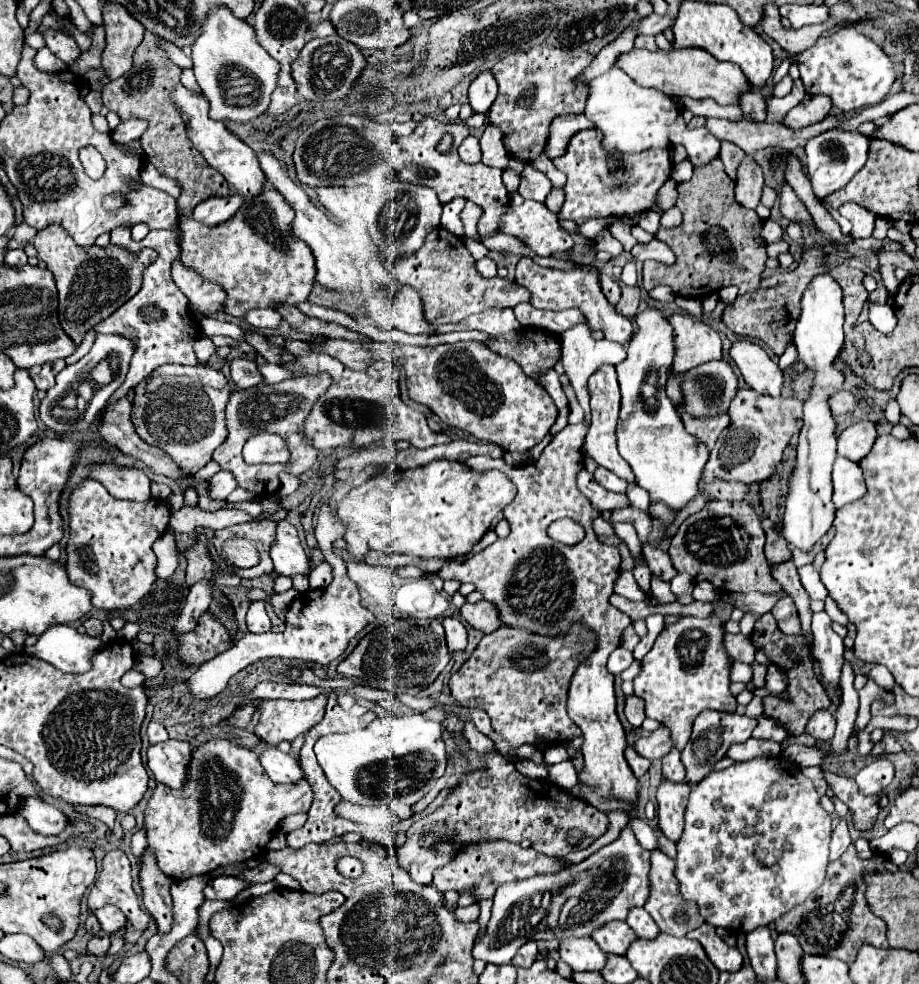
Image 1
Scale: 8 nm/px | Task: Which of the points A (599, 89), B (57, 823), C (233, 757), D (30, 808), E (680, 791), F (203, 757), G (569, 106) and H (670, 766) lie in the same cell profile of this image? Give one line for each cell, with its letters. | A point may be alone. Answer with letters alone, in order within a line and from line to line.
A
B D
C F
E
G
H

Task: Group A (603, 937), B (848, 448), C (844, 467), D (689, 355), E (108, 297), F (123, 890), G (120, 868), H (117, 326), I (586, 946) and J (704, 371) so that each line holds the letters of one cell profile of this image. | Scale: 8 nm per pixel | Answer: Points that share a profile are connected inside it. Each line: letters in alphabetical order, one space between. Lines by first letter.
A
B
C
D
E
F G
H
I
J

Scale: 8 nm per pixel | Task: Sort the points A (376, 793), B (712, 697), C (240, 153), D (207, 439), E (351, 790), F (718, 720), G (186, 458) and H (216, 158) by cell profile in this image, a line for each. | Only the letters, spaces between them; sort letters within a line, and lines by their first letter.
A E
B
C H
D G
F

